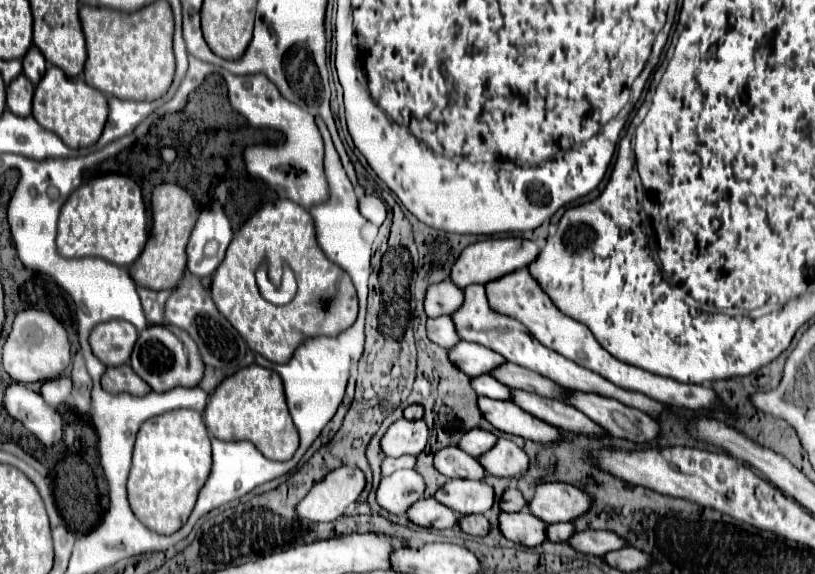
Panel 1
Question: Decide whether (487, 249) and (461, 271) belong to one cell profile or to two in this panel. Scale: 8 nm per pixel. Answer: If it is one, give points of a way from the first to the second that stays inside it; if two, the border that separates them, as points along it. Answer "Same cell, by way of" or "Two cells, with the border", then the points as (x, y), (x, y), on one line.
Same cell, by way of (479, 262)

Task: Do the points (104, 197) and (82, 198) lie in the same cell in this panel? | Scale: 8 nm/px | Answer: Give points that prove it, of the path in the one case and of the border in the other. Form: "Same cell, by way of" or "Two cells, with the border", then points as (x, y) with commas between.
Same cell, by way of (91, 202)

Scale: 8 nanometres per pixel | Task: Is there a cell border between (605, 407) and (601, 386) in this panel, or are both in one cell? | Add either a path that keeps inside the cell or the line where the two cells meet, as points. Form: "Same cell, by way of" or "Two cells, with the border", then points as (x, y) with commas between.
Two cells, with the border (571, 391), (596, 393), (600, 396), (615, 398), (621, 401), (622, 404), (640, 410), (640, 412), (644, 411), (648, 416), (656, 420)

